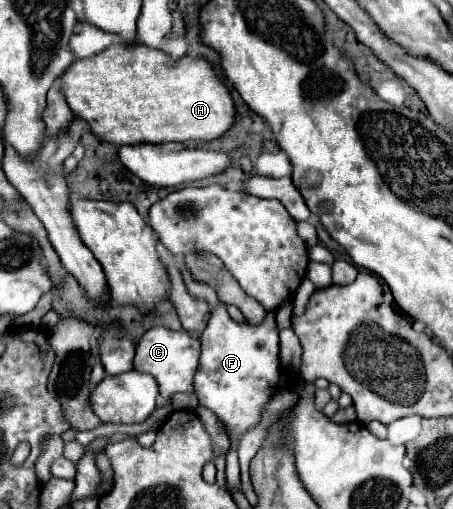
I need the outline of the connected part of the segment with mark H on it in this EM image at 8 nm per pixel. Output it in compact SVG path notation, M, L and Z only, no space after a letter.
M111 44L89 60L73 62L61 76L61 90L69 108L91 126L91 132L101 140L117 146L139 142L209 142L221 138L235 124L235 104L229 88L221 82L205 56L185 54L183 58L173 58L167 52L149 48L145 44Z

